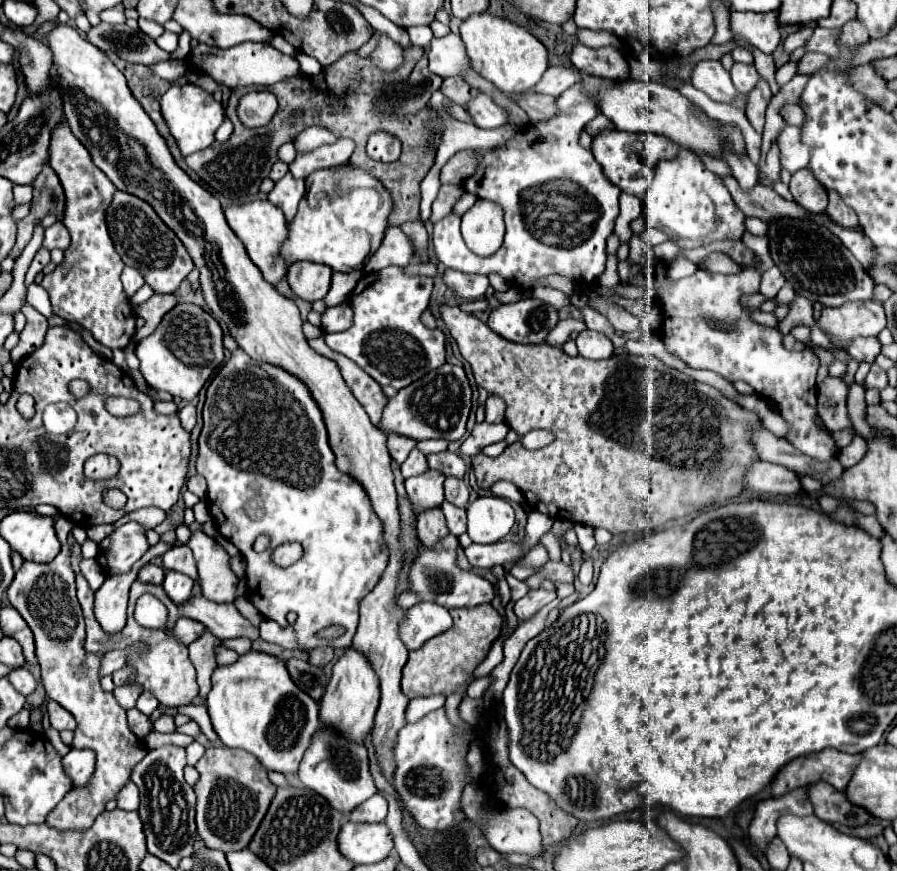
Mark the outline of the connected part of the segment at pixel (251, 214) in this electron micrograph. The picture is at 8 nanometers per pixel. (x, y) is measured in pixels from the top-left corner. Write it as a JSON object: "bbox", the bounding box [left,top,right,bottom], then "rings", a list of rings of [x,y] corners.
{"bbox":[225,201,289,285],"rings":[[[251,201],[251,203],[243,203],[243,205],[231,205],[229,209],[225,209],[225,217],[227,217],[227,223],[233,229],[233,233],[245,245],[249,259],[261,271],[263,279],[269,281],[271,285],[277,285],[279,281],[283,281],[287,277],[287,263],[281,255],[281,247],[289,235],[283,211],[275,205],[271,205],[269,201]]]}

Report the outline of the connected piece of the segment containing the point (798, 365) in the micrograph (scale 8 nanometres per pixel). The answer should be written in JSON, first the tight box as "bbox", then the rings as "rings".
{"bbox":[659,269,833,461],"rings":[[[743,269],[737,275],[695,271],[691,277],[663,287],[659,301],[663,303],[663,343],[693,369],[711,369],[727,381],[745,381],[754,392],[775,401],[781,407],[781,417],[791,425],[787,439],[805,455],[819,461],[833,457],[833,439],[827,431],[815,425],[817,389],[815,375],[819,359],[811,351],[787,351],[781,343],[779,329],[767,329],[749,319],[749,313],[739,305],[743,293],[759,291],[761,275],[753,269]]]}

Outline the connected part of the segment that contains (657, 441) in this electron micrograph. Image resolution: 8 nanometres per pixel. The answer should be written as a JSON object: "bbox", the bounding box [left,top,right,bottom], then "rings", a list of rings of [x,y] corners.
{"bbox":[441,307,761,535],"rings":[[[443,307],[441,309],[441,317],[451,333],[451,337],[457,341],[459,351],[463,355],[465,361],[469,361],[473,377],[477,387],[483,387],[489,395],[497,395],[505,401],[507,409],[505,409],[505,423],[517,431],[519,435],[525,435],[527,431],[533,429],[547,429],[555,435],[553,443],[549,443],[547,447],[537,450],[525,449],[521,442],[515,442],[499,455],[499,457],[487,457],[482,453],[472,457],[472,469],[475,477],[477,477],[477,485],[483,489],[489,489],[495,481],[507,479],[511,483],[515,483],[531,509],[539,511],[539,513],[547,513],[549,517],[557,519],[557,521],[575,521],[581,525],[589,525],[589,527],[603,527],[613,535],[619,533],[645,533],[645,531],[655,531],[657,527],[663,527],[667,521],[675,521],[679,517],[691,515],[691,513],[699,513],[705,507],[709,507],[711,503],[721,503],[727,497],[735,497],[743,491],[743,473],[747,473],[747,465],[751,465],[751,461],[757,461],[755,451],[749,445],[749,435],[753,427],[761,427],[759,419],[755,413],[741,409],[737,403],[729,401],[727,397],[723,397],[717,389],[699,383],[687,375],[683,375],[681,371],[669,369],[665,367],[657,357],[649,355],[629,355],[629,353],[621,353],[621,355],[613,355],[605,361],[589,361],[585,357],[569,357],[565,355],[559,347],[549,347],[549,345],[521,345],[521,343],[513,343],[507,341],[503,337],[499,337],[495,331],[491,331],[481,319],[477,319],[473,313],[465,313],[461,307]]]}

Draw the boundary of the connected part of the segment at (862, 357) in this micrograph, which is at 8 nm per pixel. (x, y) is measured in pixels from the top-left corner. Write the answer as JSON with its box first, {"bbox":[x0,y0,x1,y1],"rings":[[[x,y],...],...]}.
{"bbox":[845,337,881,361],"rings":[[[855,337],[849,341],[845,351],[855,361],[875,361],[875,357],[881,351],[881,343],[877,337]]]}

